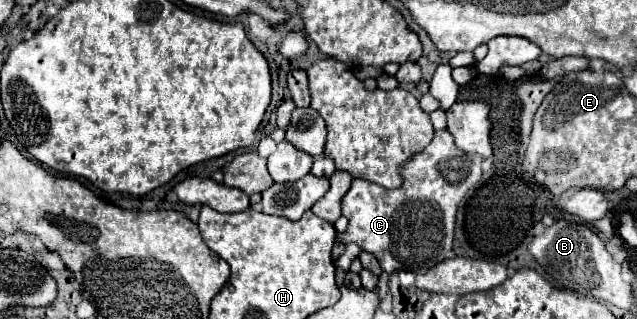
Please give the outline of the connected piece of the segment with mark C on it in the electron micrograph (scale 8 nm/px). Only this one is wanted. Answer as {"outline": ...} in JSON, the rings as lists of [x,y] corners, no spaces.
{"outline":[[[436,131],[430,145],[422,153],[414,155],[410,163],[402,167],[404,183],[400,189],[390,191],[370,181],[362,179],[352,181],[350,191],[342,199],[342,215],[348,217],[348,229],[338,239],[342,243],[356,243],[362,251],[372,253],[380,261],[382,269],[390,275],[396,271],[412,271],[412,273],[428,271],[430,267],[438,265],[452,253],[456,211],[463,199],[480,183],[482,177],[480,165],[482,165],[480,155],[460,151],[454,145],[454,137],[448,131]]]}

